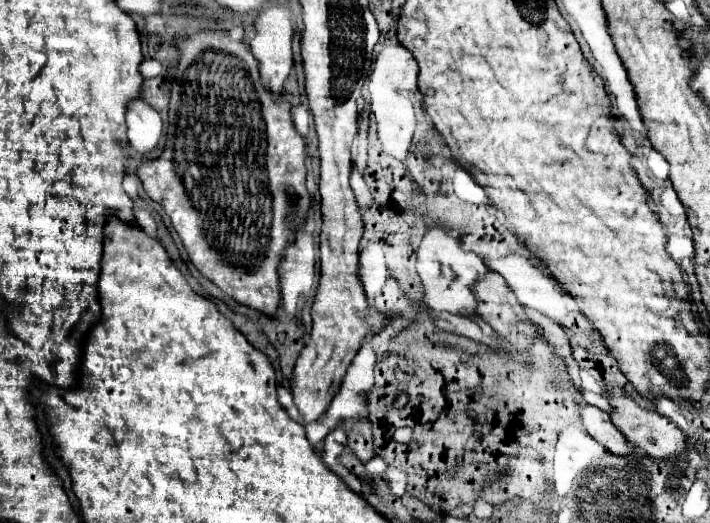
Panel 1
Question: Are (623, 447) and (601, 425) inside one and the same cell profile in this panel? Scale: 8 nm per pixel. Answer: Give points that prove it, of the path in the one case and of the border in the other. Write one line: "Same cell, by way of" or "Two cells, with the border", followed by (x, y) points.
Same cell, by way of (611, 438)

